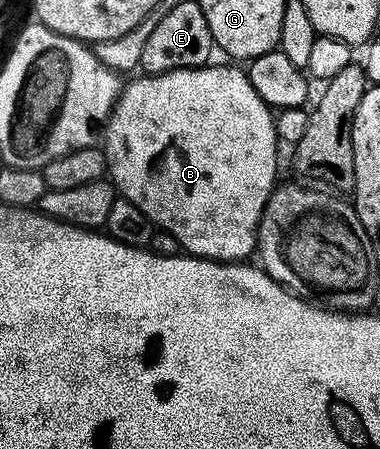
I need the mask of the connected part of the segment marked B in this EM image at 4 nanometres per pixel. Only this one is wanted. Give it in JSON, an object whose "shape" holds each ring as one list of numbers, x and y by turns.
{"shape":[[205,65,202,67,190,67,183,71,169,71,167,75,149,75,147,73,141,74,141,79,136,79,132,84,125,86,120,92,120,99,116,103,116,106,112,108,112,114,108,116,107,123,104,124,102,132,102,150,104,153,104,161,106,164,106,171,109,176,116,175,114,178,114,186,117,192,122,193,123,198,131,199,134,205,138,205,142,209,142,213,146,213,146,217,157,228,160,227,164,231,169,231,178,242,181,243,185,252,193,255,201,256,205,259,219,259,221,261,244,261,247,260,253,254,256,246,256,227,260,223,260,215,264,211,264,200,266,196,271,192,276,179,276,127,272,124,273,112,270,110,268,104,264,103,259,97,258,93,254,89,254,85,250,85,247,74,243,70,240,71,239,66,228,65,232,67,212,67,213,65]]}

